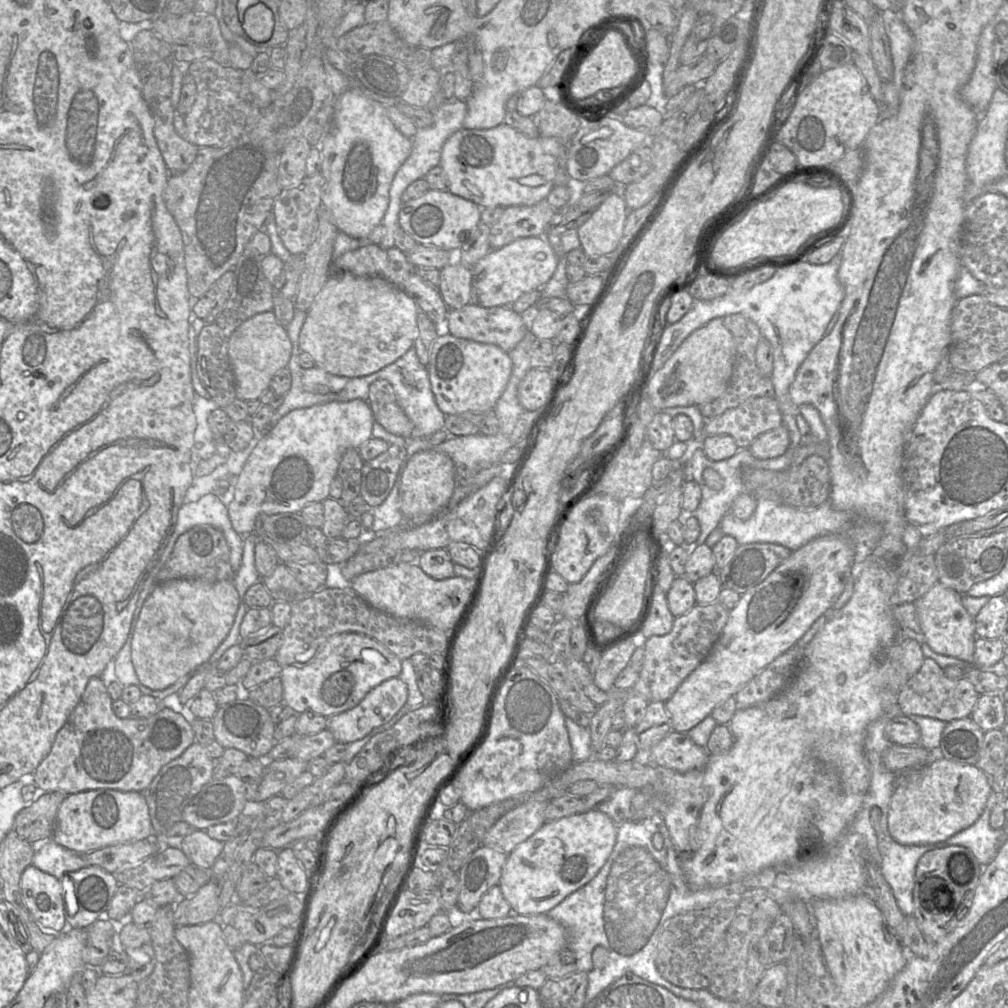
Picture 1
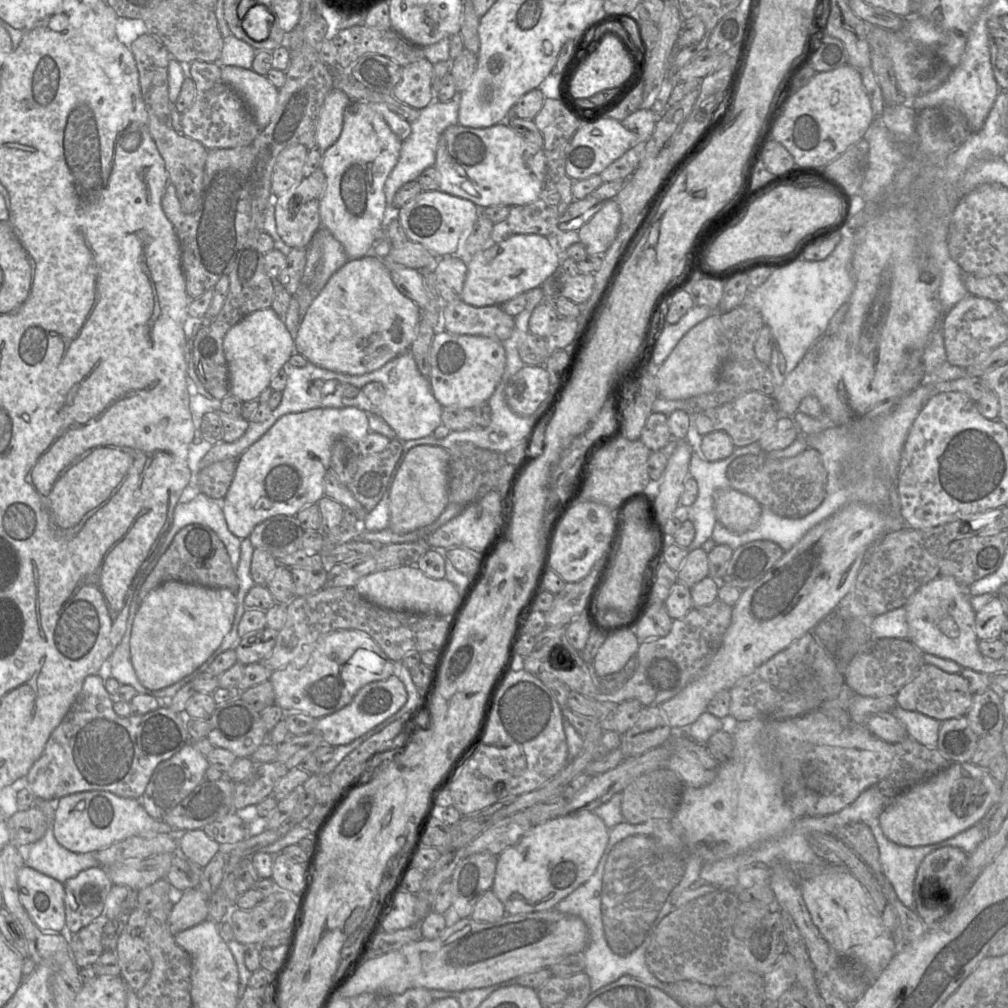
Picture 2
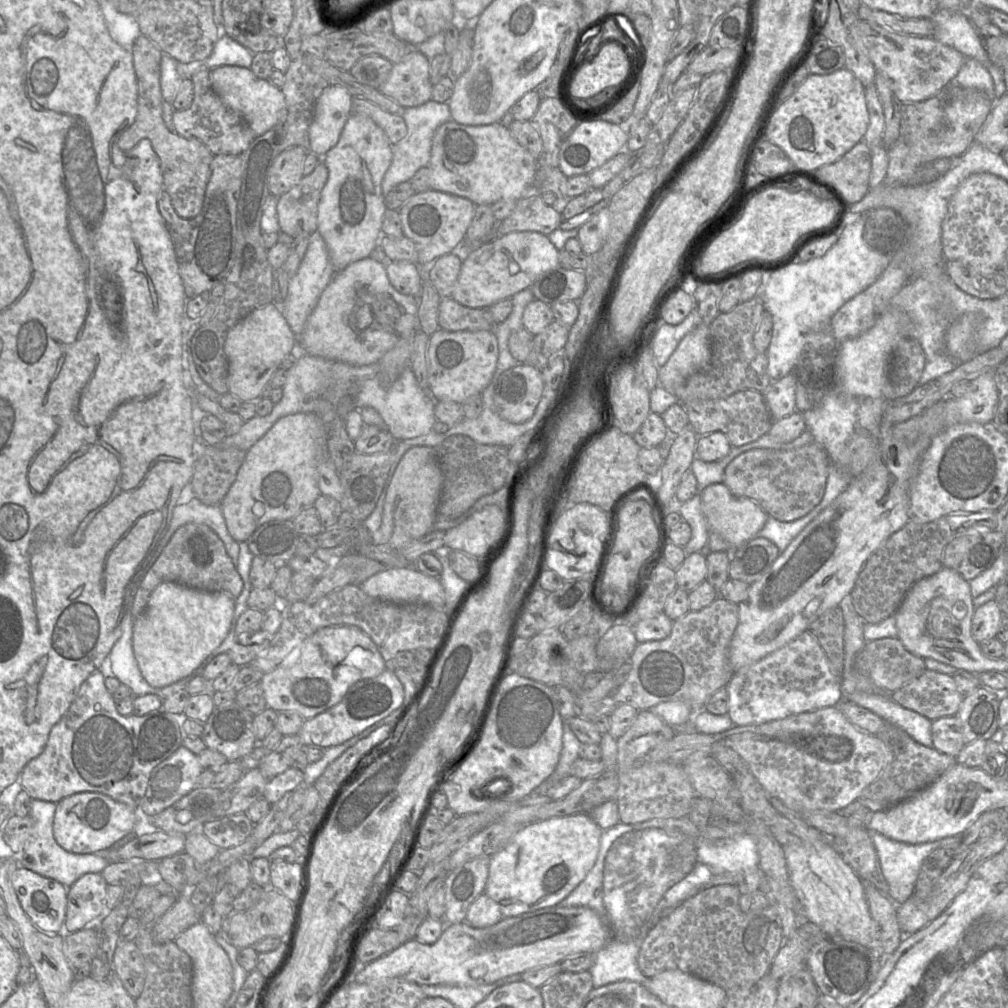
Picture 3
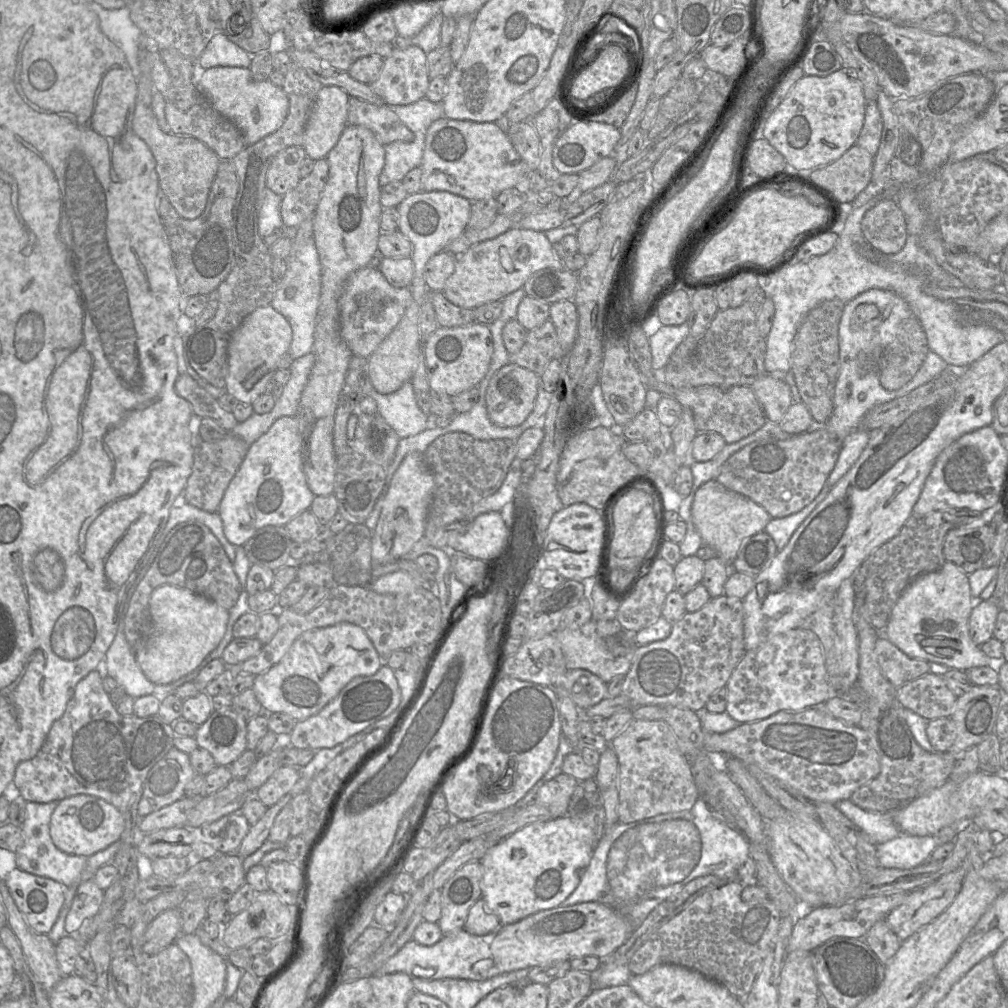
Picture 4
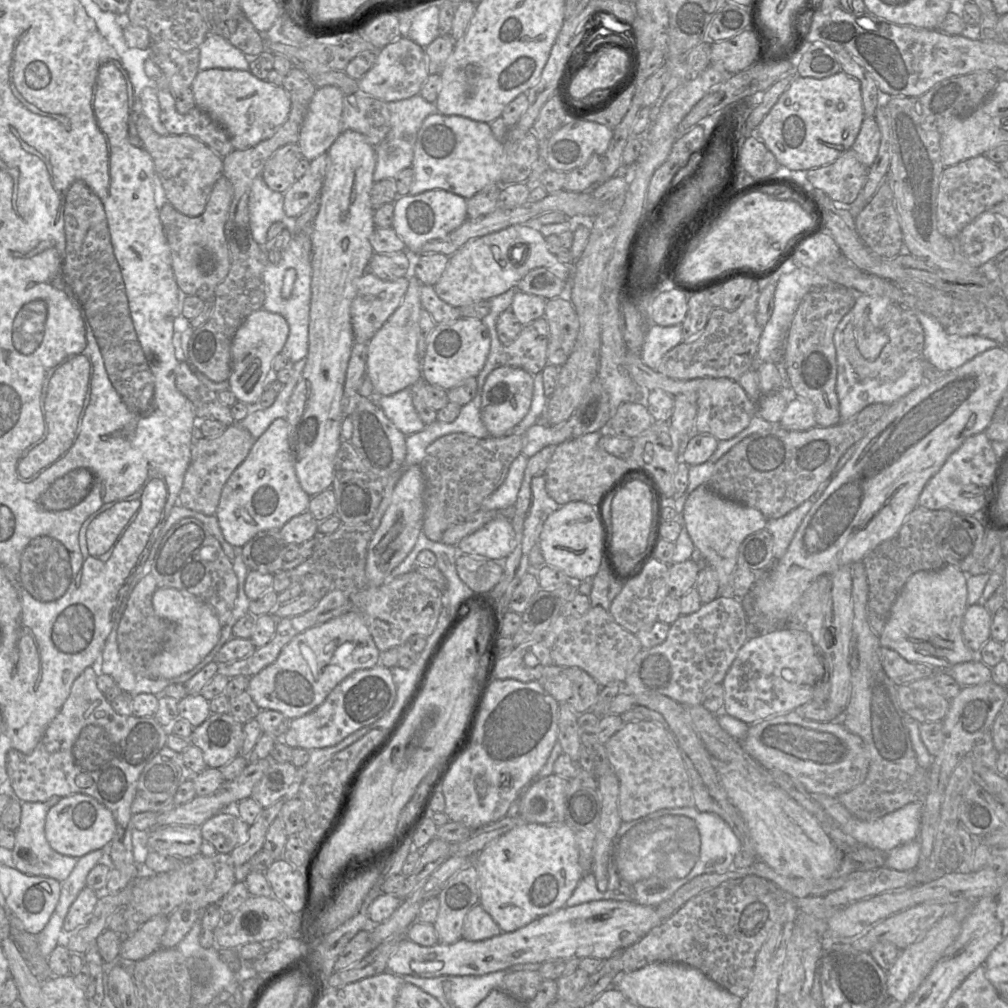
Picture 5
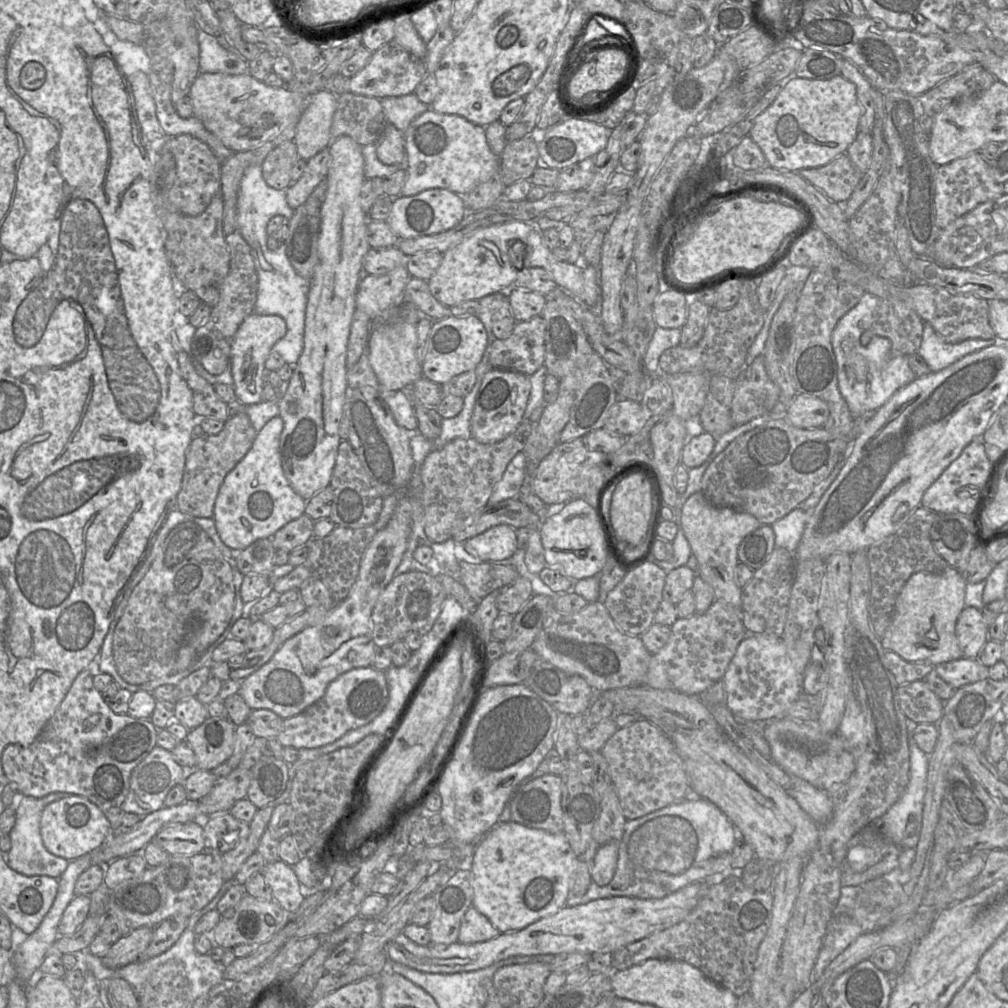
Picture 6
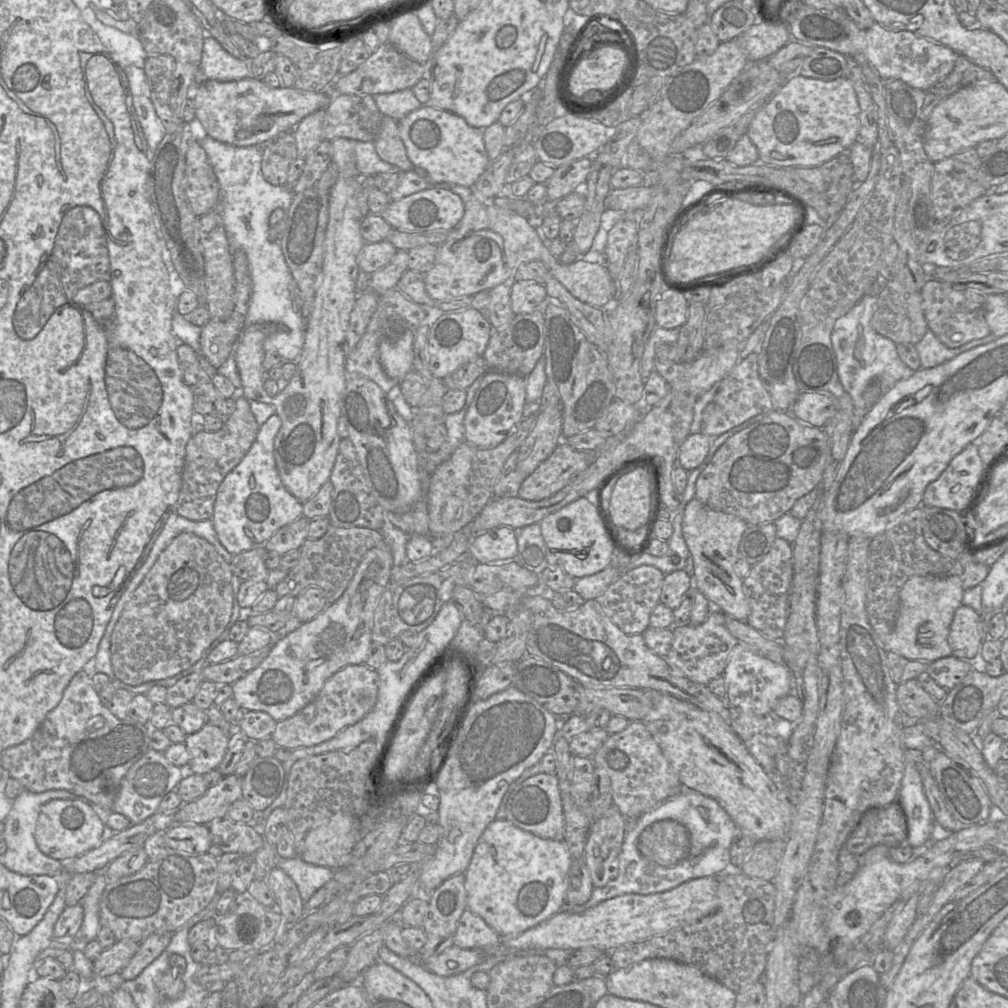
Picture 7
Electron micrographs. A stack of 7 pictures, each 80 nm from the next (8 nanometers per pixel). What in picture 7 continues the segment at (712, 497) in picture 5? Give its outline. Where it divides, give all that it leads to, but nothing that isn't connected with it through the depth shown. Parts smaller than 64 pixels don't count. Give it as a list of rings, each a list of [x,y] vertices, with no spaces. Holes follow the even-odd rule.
[[[695,497],[687,503],[682,522],[682,534],[694,562],[694,588],[710,601],[713,608],[740,621],[747,620],[750,606],[743,579],[735,572],[735,564],[742,535],[748,526],[741,518],[710,509]]]

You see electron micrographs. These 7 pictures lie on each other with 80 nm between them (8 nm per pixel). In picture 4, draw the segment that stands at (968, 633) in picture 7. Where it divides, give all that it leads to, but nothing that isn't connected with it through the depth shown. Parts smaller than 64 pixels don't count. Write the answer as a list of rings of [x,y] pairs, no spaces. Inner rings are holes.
[[[973,598],[973,609],[969,617],[969,633],[973,642],[981,646],[993,636],[999,613],[998,602]]]

